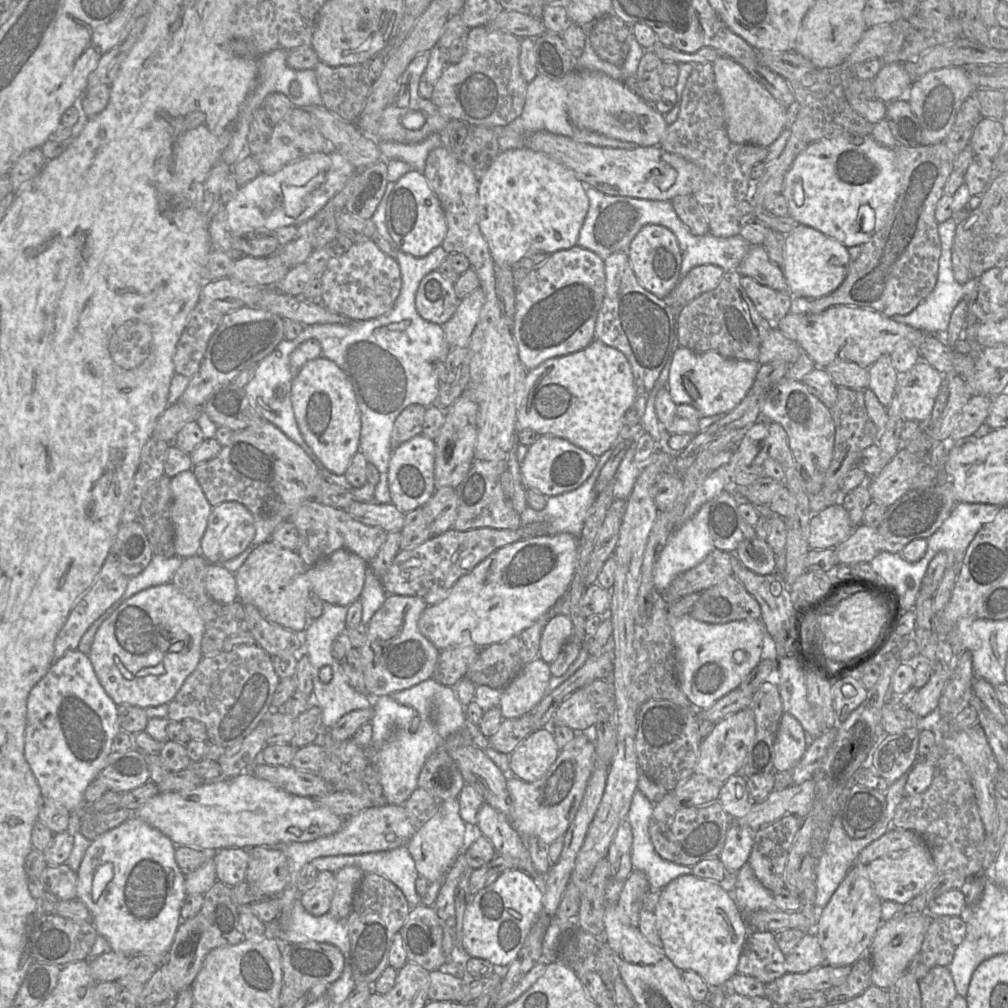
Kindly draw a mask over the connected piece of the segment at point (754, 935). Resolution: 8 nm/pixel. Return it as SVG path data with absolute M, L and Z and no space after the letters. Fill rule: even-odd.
M749 931L739 957L737 973L752 976L764 984L786 973L785 955L779 949L773 932Z

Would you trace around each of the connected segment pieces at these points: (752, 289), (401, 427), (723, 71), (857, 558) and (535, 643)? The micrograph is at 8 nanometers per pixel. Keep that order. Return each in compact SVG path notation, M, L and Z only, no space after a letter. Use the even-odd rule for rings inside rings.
M742 276L740 283L753 302L758 313L776 324L790 312L792 295L761 285L754 279Z
M411 404L397 416L391 433L392 451L402 443L422 433L425 411L425 406Z
M720 56L713 62L713 68L730 141L736 144L770 146L792 120L793 111L780 104L761 83L735 60Z
M860 524L845 541L835 547L835 550L839 565L870 563L881 552L881 538L878 529Z
M544 614L519 634L481 649L476 661L467 670L465 677L477 686L485 685L493 689L503 690L522 671L525 665L539 657L540 638L543 628L549 620Z

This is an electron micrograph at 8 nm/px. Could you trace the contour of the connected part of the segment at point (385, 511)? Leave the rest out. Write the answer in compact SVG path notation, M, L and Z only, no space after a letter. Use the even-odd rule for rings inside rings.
M353 501L345 509L354 519L370 526L378 526L386 532L400 532L405 514L393 503Z

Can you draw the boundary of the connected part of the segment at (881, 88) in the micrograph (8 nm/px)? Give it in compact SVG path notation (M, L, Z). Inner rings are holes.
M904 63L884 64L873 80L875 97L885 104L897 99L908 102L909 89L912 84L912 80L904 68Z

